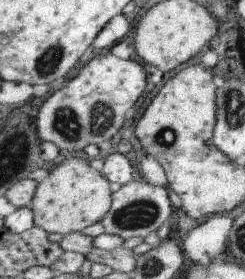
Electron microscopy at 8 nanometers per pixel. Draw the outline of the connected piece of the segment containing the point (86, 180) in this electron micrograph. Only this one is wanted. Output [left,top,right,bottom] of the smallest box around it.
[31,159,114,236]

